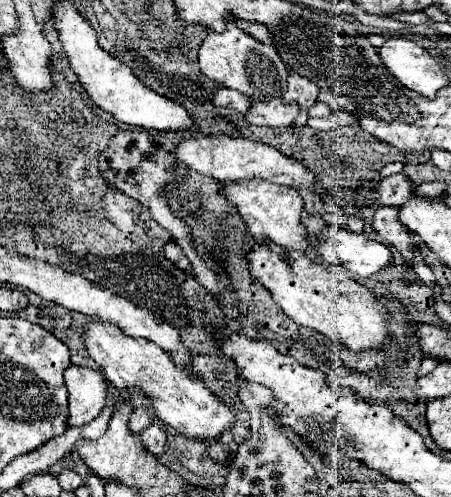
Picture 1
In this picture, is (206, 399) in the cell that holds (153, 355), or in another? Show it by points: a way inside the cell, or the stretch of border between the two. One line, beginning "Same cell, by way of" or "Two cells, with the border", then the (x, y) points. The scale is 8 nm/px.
Same cell, by way of (173, 373)

